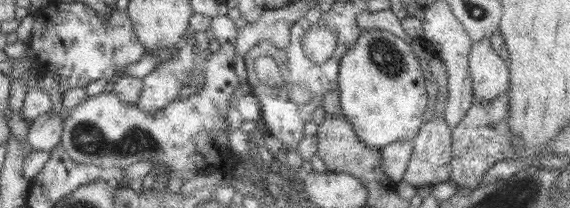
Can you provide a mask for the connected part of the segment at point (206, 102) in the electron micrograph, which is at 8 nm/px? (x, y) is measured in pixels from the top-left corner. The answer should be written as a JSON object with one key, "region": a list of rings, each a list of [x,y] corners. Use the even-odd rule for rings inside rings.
{"region":[[[224,45],[202,61],[203,84],[187,98],[178,98],[168,103],[164,108],[154,113],[143,113],[135,103],[120,101],[110,89],[97,95],[87,96],[70,109],[62,124],[61,137],[58,146],[76,163],[91,164],[97,167],[122,167],[138,161],[150,161],[154,172],[165,172],[170,177],[180,177],[183,184],[195,176],[208,176],[212,172],[220,172],[227,177],[233,177],[235,165],[234,155],[228,145],[225,129],[229,128],[226,121],[230,108],[236,106],[240,84],[234,72],[233,45]]]}

